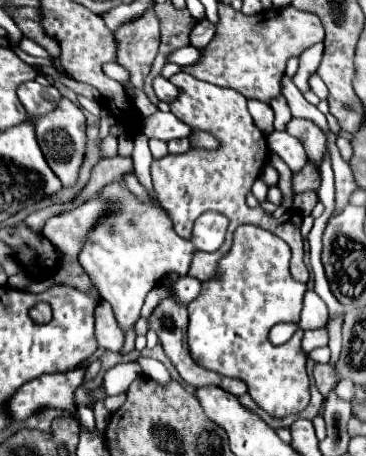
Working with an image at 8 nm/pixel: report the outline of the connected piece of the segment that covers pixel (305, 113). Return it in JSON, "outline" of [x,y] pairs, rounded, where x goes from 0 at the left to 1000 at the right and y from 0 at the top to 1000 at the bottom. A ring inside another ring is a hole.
{"outline":[[[781,162],[768,173],[768,204],[784,219],[798,257],[852,263],[888,294],[902,287],[888,252],[836,221]]]}

